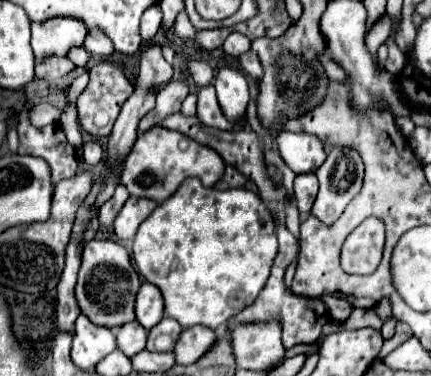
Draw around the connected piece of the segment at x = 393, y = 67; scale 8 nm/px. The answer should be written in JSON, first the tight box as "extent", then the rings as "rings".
{"extent":[385,39,405,75],"rings":[[[395,39],[385,41],[385,45],[387,45],[387,49],[389,49],[389,57],[387,57],[385,69],[387,69],[391,75],[399,75],[399,71],[401,71],[403,65],[405,65],[405,53],[395,45]]]}

